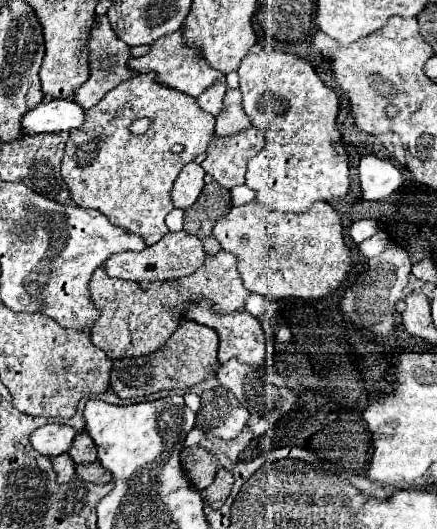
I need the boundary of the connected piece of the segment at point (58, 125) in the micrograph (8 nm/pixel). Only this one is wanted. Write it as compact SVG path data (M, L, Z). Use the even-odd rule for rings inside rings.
M71 99L43 101L39 107L31 109L21 119L25 135L71 131L71 127L81 127L83 121L85 121L85 109Z

